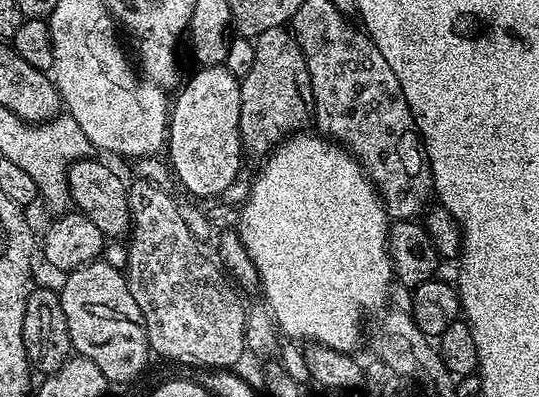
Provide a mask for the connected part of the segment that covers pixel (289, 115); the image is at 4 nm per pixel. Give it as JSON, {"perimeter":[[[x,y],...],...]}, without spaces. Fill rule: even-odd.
{"perimeter":[[[270,28],[254,41],[254,64],[250,73],[240,79],[240,135],[249,155],[264,156],[273,146],[279,146],[285,138],[297,133],[303,122],[311,123],[314,107],[306,56],[291,29]]]}

